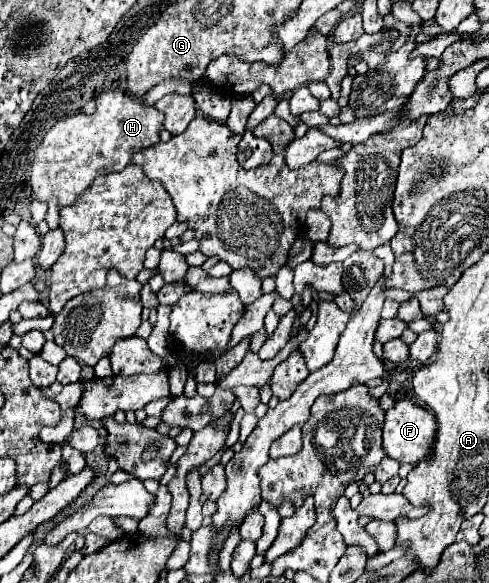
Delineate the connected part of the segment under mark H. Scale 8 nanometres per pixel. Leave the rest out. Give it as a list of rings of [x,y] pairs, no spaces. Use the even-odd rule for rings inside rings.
[[[102,92],[96,98],[94,114],[74,114],[58,120],[56,126],[44,135],[32,160],[30,186],[34,198],[40,202],[54,198],[60,208],[74,204],[76,196],[82,194],[96,176],[124,170],[136,150],[160,142],[162,126],[164,114],[154,106],[144,106],[142,102],[126,96],[126,92]]]

